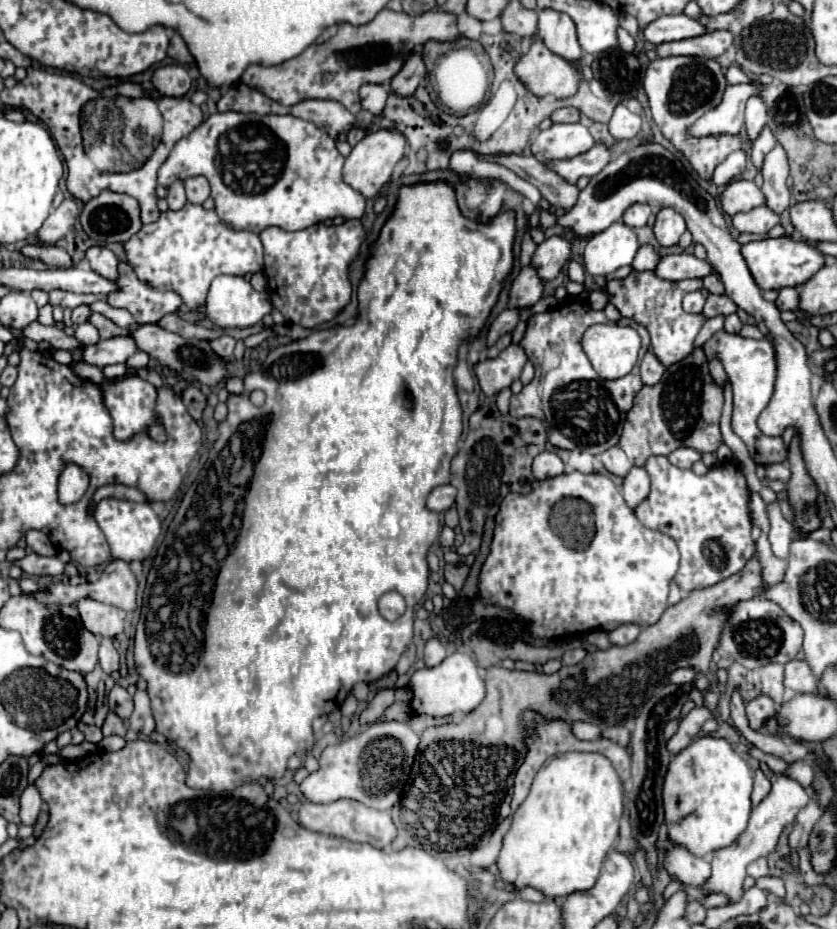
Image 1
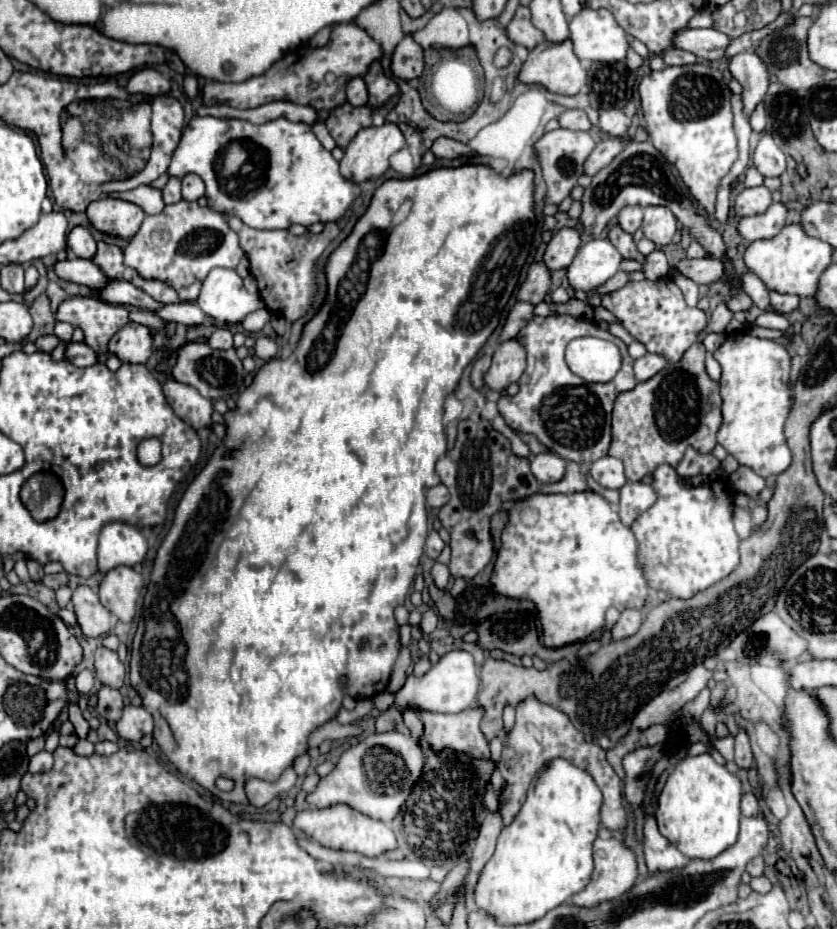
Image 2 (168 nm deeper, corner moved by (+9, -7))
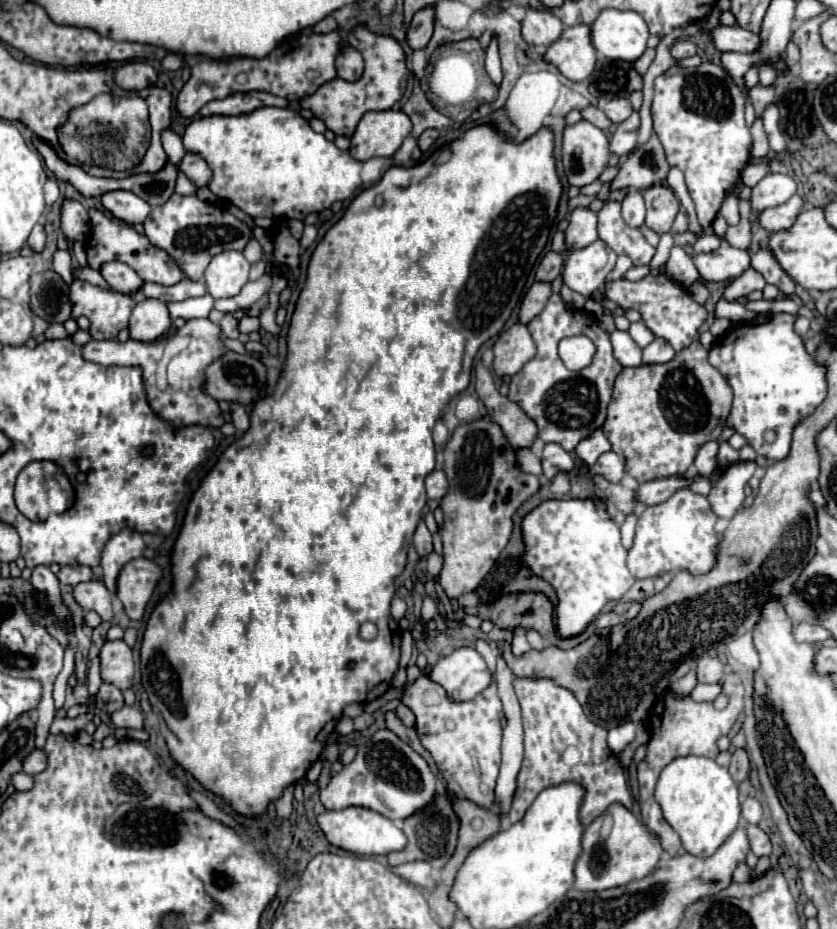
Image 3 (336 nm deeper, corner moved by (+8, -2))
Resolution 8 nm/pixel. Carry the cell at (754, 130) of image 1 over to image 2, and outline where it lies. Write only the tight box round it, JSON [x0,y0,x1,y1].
[728,51,770,115]

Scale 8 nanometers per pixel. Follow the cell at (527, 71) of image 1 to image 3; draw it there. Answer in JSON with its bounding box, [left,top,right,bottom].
[545,26,597,82]

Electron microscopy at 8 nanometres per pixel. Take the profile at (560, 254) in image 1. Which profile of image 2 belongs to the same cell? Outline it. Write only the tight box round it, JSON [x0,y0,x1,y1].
[544,227,582,271]

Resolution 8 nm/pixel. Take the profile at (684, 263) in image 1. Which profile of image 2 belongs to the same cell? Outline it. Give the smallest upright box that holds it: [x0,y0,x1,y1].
[676,257,724,285]

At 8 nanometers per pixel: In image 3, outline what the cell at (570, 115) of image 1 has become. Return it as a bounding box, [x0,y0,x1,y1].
[581,106,611,128]

